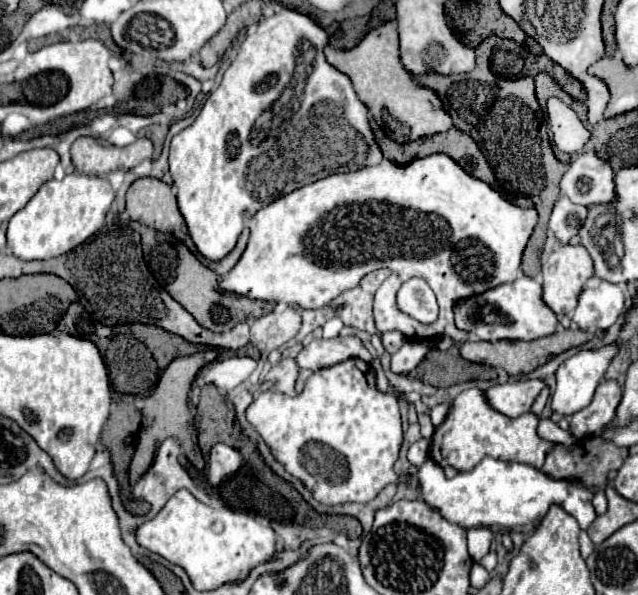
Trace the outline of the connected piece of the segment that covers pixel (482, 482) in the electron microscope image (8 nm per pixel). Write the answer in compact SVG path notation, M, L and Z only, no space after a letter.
M486 456L474 470L458 472L452 480L446 480L444 470L434 460L426 460L418 470L418 480L424 502L438 508L448 522L460 524L462 528L502 526L508 532L534 532L554 504L564 506L564 510L578 520L582 530L596 518L592 506L594 492L586 484L576 478L552 478L530 464Z

